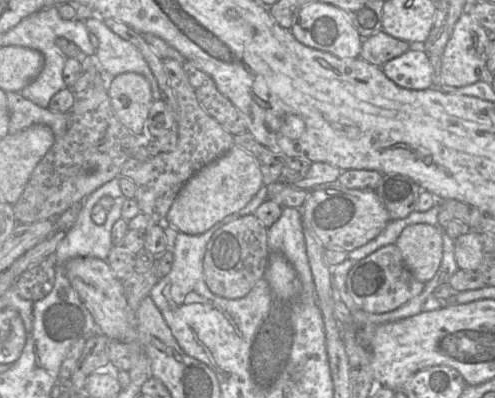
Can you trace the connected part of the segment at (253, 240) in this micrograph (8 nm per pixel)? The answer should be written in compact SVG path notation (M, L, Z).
M253 214L245 215L219 228L210 238L203 259L204 280L220 297L245 297L263 277L268 263L268 228Z

